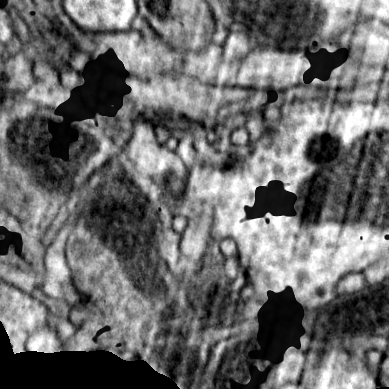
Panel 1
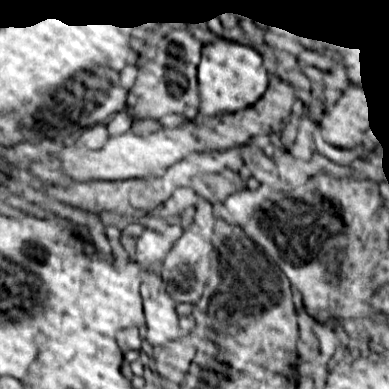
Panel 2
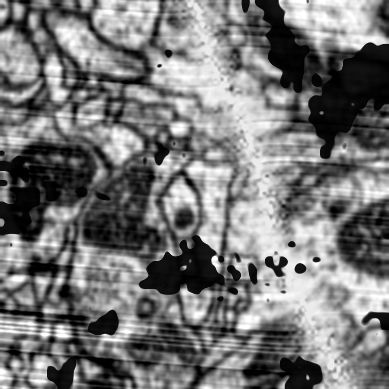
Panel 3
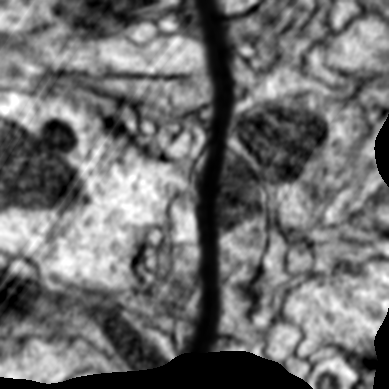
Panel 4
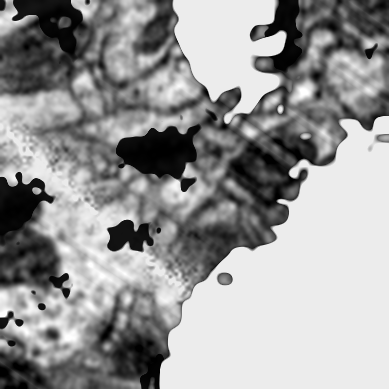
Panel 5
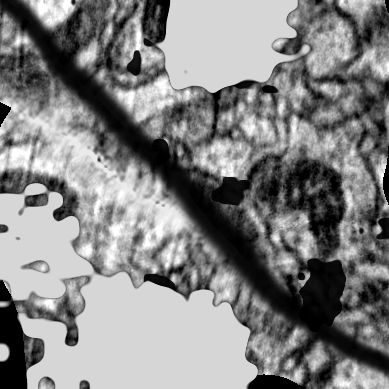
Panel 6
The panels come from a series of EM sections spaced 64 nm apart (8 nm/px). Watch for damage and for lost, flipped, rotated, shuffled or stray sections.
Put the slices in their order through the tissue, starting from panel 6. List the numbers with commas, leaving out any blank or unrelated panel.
6, 3, 2, 4, 1, 5

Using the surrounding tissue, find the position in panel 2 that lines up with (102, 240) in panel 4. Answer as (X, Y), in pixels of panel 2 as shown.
(86, 350)

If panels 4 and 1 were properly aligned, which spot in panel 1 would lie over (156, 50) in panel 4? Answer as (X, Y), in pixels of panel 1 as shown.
(230, 60)

